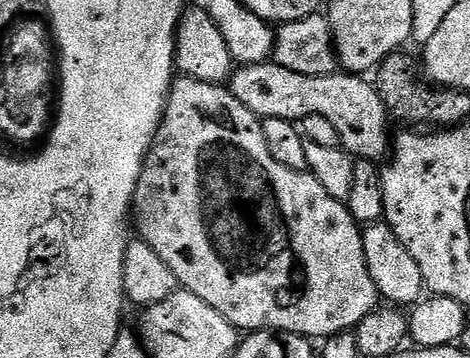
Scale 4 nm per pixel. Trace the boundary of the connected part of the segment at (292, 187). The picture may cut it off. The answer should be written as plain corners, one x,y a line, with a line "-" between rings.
182,76
181,78
175,79
174,83
170,85
170,97
166,99
166,109
162,114
162,121
156,130
154,141
150,143
150,152
146,155
146,164
142,167
142,173
140,174
138,185
134,191
132,224
133,227
138,227
137,235
142,241
148,246
152,246
152,250
156,250
156,254
160,254
160,258
164,258
164,262
168,262
168,270
172,270
172,274
176,274
179,285
181,285
185,291
196,294
196,298
204,298
204,302
208,302
208,306
212,306
212,310
220,310
220,314
224,314
224,318
228,323
234,325
234,327
239,330
245,330
247,333
269,330
271,332
294,332
297,336
305,336
307,338
315,338
314,336
329,338
334,336
337,332
348,332
357,328
359,322
363,320
369,312
375,311
380,304
378,291
372,282
372,278
368,274
368,266
364,258
364,242
362,241
363,229
354,221
345,203
336,198
332,198
332,194
328,194
328,190
324,190
322,183
319,182
309,170
297,172
288,166
280,166
280,162
276,162
276,158
272,158
272,154
268,154
268,142
264,142
262,121
252,114
252,110
248,110
244,106
240,106
240,102
236,102
236,98
230,92
229,87
220,84
196,82
192,78

